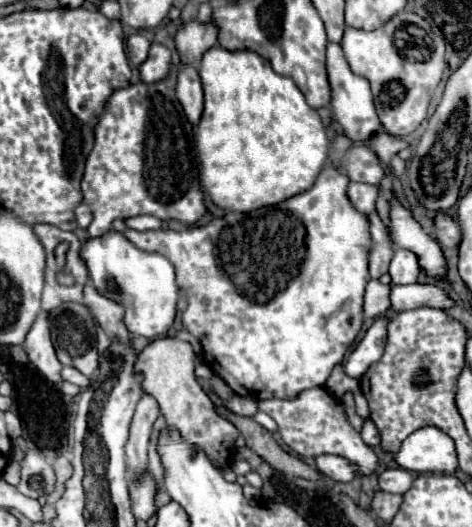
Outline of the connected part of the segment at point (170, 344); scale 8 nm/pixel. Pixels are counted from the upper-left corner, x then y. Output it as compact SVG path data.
M165 336L153 340L137 358L135 370L145 376L143 380L143 392L155 396L155 400L161 406L161 414L167 420L167 428L177 428L181 430L181 436L195 444L197 448L203 448L209 456L209 460L223 470L229 464L231 452L233 452L233 442L239 436L237 428L217 416L213 402L209 396L203 392L203 388L195 380L195 352L193 346L185 340L179 340L177 336Z

